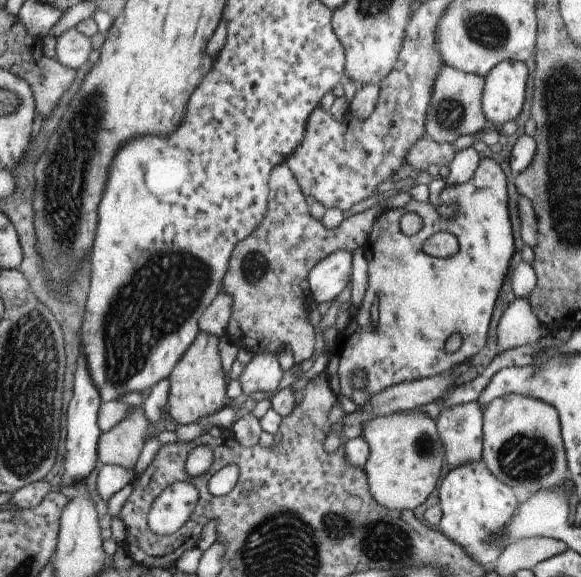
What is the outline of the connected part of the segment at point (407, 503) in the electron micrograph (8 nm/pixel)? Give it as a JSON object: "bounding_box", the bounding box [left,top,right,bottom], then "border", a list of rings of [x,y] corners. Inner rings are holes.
{"bounding_box":[362,413,444,510],"border":[[[395,413],[383,417],[375,417],[365,421],[362,436],[368,444],[368,457],[363,465],[363,470],[368,484],[369,494],[373,500],[383,508],[389,510],[415,510],[435,490],[437,478],[441,474],[444,448],[441,444],[434,420],[424,413],[412,414]]]}

